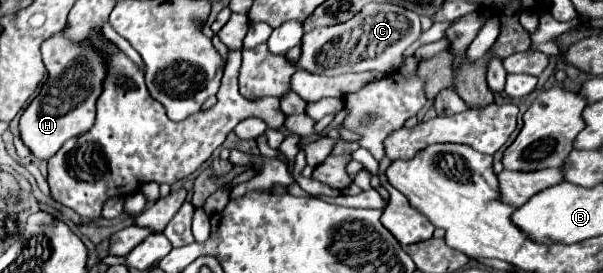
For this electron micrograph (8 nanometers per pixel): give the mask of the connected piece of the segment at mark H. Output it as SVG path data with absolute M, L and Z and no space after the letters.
M64 30L44 40L42 56L44 66L48 68L48 80L20 118L20 138L36 158L48 160L68 138L88 132L88 128L94 124L96 100L102 94L108 66L104 44L106 42L92 42L92 38L86 38L84 42L74 42L64 36Z

